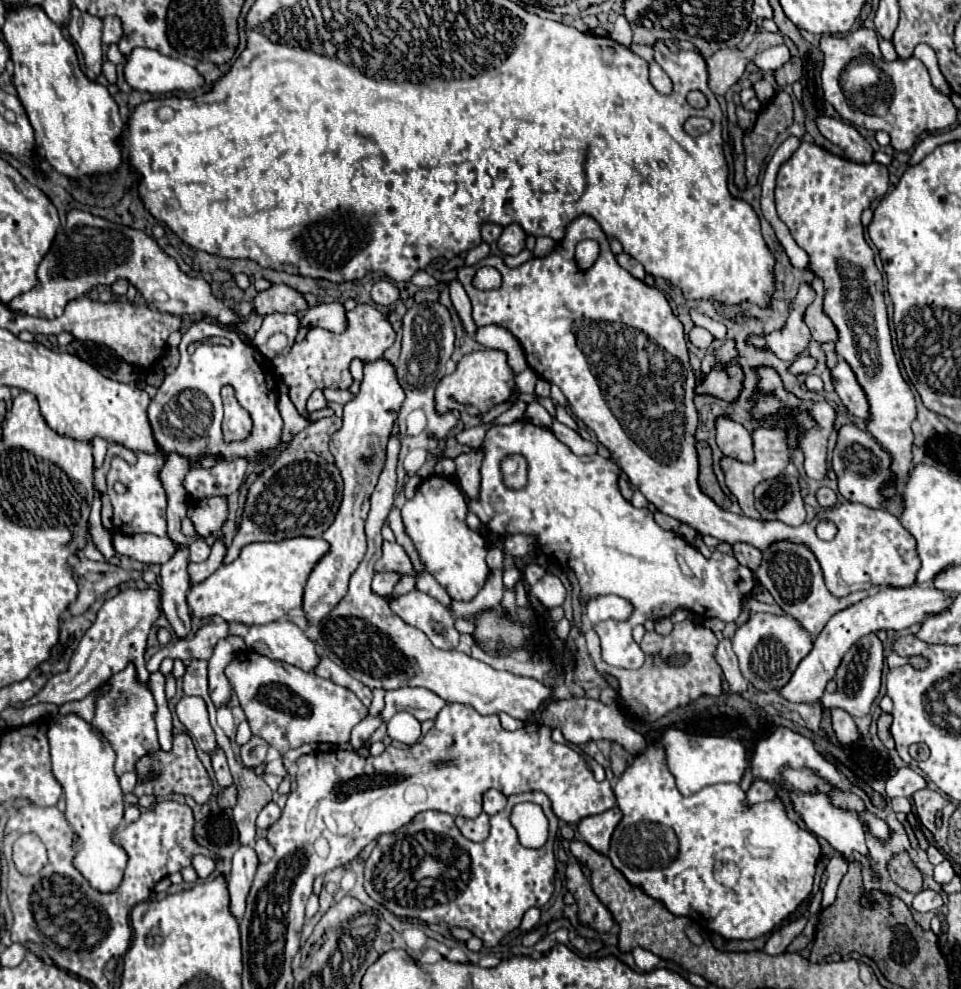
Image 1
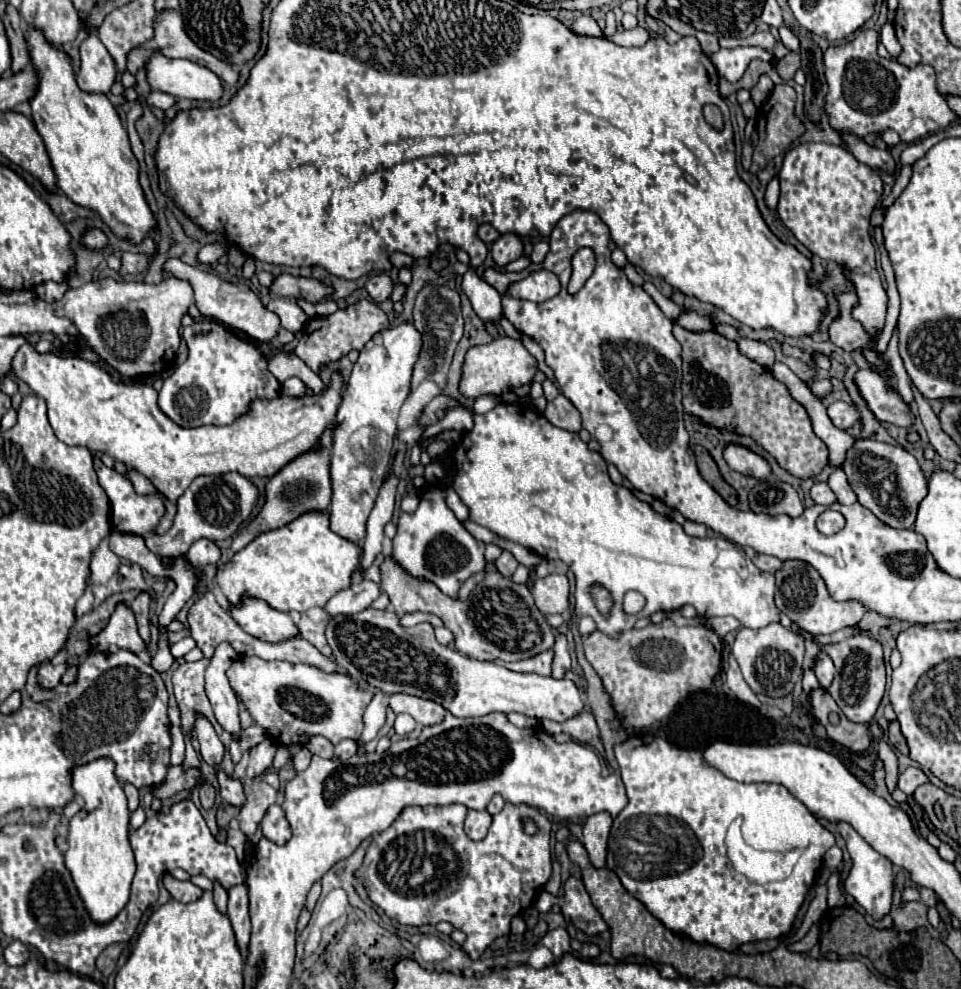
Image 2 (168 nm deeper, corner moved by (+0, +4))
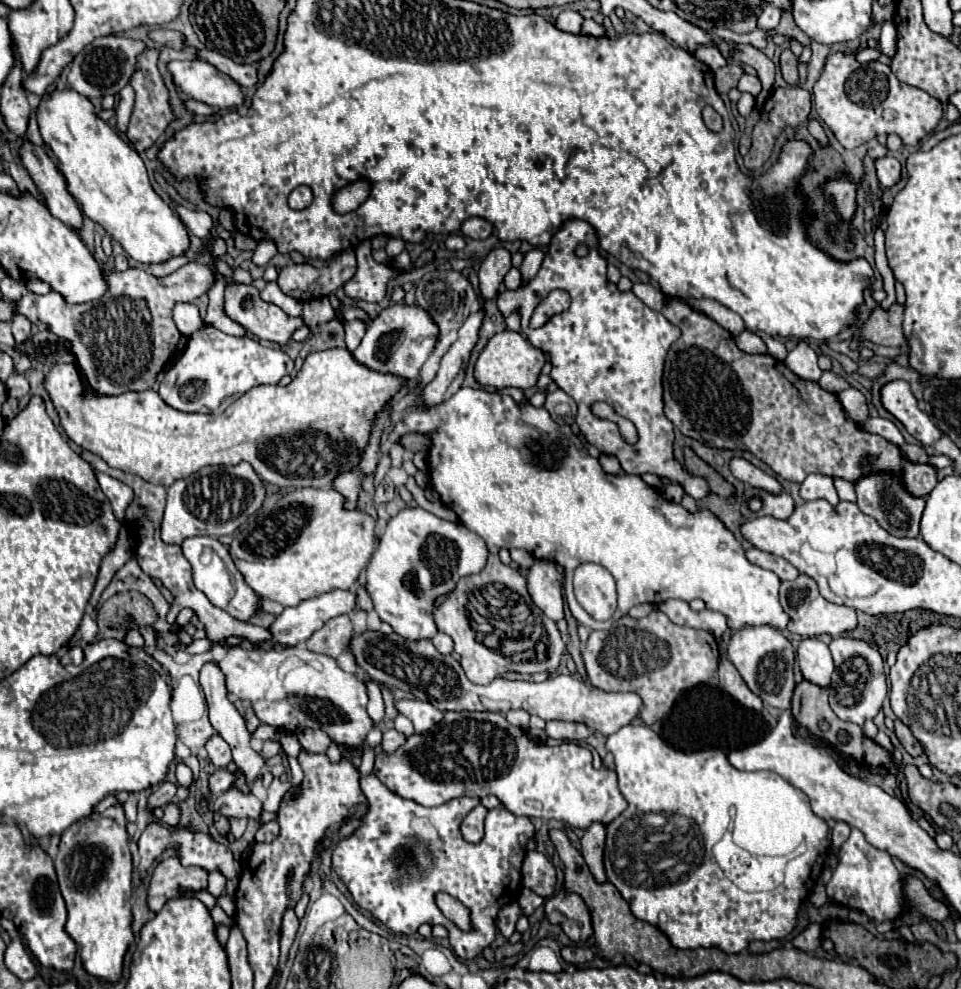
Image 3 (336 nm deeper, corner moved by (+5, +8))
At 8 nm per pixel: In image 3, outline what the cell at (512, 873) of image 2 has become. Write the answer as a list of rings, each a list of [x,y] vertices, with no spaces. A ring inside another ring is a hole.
[[[365,744],[363,746],[363,762],[359,766],[359,780],[361,780],[361,790],[367,798],[367,814],[361,818],[361,826],[345,840],[341,840],[333,848],[333,870],[339,874],[347,890],[351,892],[355,904],[367,912],[371,912],[381,924],[391,928],[397,934],[415,934],[421,924],[441,924],[449,932],[449,942],[453,952],[461,960],[473,960],[495,940],[495,918],[501,906],[517,900],[519,888],[521,888],[521,864],[527,854],[527,840],[535,836],[533,824],[525,816],[515,816],[507,808],[493,808],[488,812],[485,822],[485,838],[477,844],[469,844],[463,840],[459,826],[461,820],[477,806],[477,798],[461,796],[453,798],[435,806],[435,808],[425,808],[419,806],[413,800],[405,800],[399,794],[391,792],[375,774],[373,774],[373,760],[375,754],[373,750]],[[437,892],[447,892],[453,898],[457,898],[461,904],[465,904],[471,910],[471,918],[475,924],[475,930],[469,934],[457,930],[453,922],[449,922],[441,910],[437,910],[437,904],[433,902]]]

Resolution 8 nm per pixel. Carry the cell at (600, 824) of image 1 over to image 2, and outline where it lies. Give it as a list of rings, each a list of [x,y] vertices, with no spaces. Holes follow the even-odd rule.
[[[608,812],[594,814],[594,816],[586,818],[586,822],[584,822],[582,844],[588,850],[590,860],[598,868],[606,866],[606,844],[608,844],[610,826],[612,826],[612,816]]]

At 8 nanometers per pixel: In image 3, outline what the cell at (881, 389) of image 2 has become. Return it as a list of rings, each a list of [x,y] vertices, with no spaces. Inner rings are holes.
[[[897,380],[885,384],[881,388],[881,398],[883,406],[895,418],[899,418],[905,424],[907,432],[915,436],[923,446],[933,446],[941,438],[941,430],[929,420],[929,416],[923,410],[919,410],[917,398],[913,396],[907,382]]]

